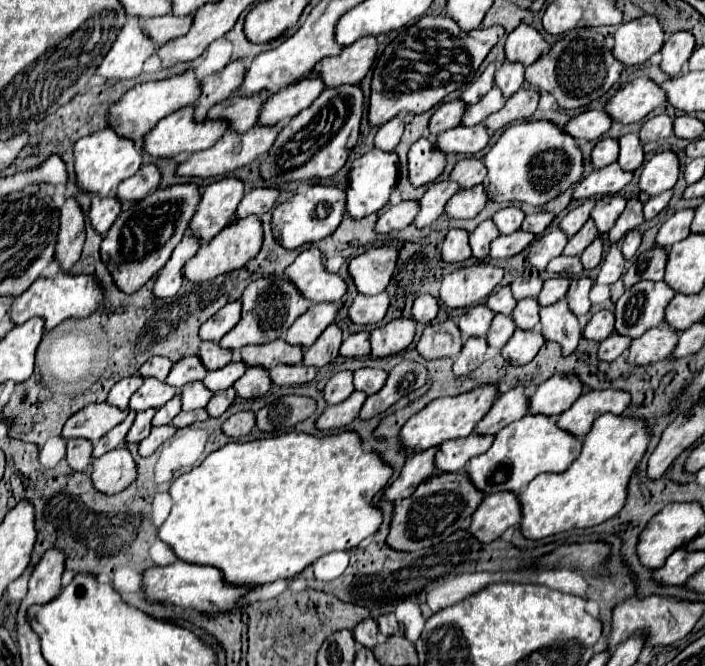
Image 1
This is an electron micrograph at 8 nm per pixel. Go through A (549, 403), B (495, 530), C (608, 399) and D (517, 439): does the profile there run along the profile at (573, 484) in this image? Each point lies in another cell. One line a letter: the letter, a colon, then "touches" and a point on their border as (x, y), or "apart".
A: apart
B: touches (519, 508)
C: touches (597, 417)
D: touches (555, 472)

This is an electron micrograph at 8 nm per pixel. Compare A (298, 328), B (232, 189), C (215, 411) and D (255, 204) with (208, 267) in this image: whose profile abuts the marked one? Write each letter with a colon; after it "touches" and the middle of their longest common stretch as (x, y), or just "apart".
A: apart
B: touches (218, 233)
C: apart
D: touches (247, 217)

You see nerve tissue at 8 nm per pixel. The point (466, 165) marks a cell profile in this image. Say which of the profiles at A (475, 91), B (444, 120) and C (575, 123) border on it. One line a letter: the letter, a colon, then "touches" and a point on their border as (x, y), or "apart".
A: apart
B: apart
C: apart

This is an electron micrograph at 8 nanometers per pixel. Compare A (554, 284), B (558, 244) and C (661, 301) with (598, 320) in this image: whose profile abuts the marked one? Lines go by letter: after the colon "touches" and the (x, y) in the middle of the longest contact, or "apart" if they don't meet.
A: apart
B: apart
C: touches (614, 321)

